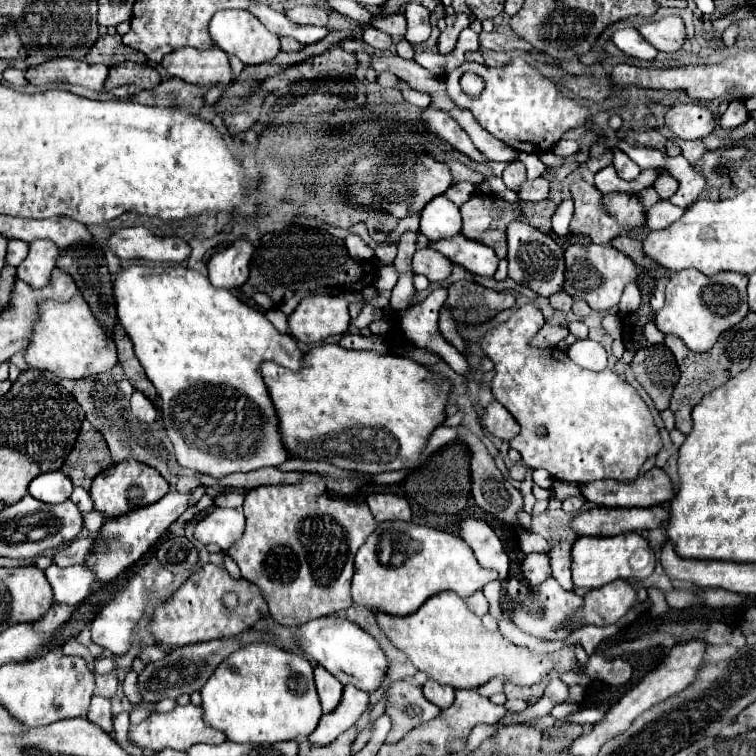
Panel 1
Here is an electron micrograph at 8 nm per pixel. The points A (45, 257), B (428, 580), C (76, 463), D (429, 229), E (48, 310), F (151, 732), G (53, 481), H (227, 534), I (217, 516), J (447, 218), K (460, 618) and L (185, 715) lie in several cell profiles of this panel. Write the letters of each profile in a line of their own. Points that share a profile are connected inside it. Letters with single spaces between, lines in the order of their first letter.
A
B
C
D J
E
F L
G
H I
K

